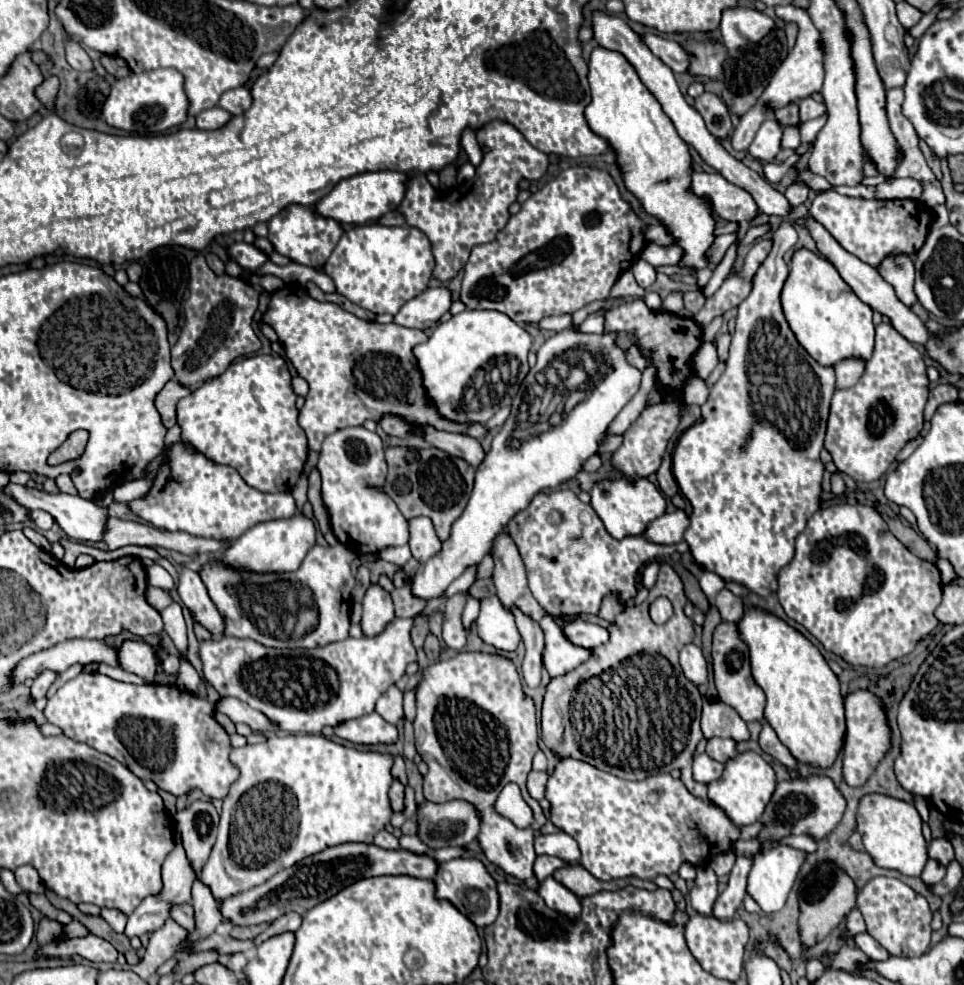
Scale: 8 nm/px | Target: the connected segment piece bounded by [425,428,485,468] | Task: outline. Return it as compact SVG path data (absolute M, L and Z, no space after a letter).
M427 428L427 430L425 430L425 440L427 440L431 446L449 452L451 456L463 458L465 462L473 464L473 468L479 468L481 460L485 458L485 450L483 450L481 442L475 440L475 438L463 436L463 434L439 432L439 430Z

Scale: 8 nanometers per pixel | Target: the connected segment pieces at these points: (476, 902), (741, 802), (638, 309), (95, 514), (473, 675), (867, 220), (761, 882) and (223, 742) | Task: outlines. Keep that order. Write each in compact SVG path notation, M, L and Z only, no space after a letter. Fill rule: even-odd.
M455 858L449 862L439 864L437 874L433 878L435 884L435 896L439 900L451 902L461 914L465 914L475 926L485 928L495 922L499 914L499 896L497 896L497 884L485 870L485 866L477 858Z
M743 752L737 758L729 760L725 764L723 776L719 780L711 782L707 788L709 788L709 800L713 804L717 804L729 816L729 820L733 820L733 824L737 828L741 828L741 826L753 824L761 818L761 814L775 790L775 772L759 754Z
M633 298L633 300L623 302L621 306L605 312L605 330L603 332L605 334L609 334L609 332L633 334L639 340L639 344L631 344L625 350L625 358L629 360L629 364L633 364L637 370L643 372L651 362L651 366L657 370L657 380L659 380L661 388L667 394L683 394L685 384L693 376L693 356L697 354L697 350L703 344L703 330L693 318L681 318L671 312L655 312L655 310L647 308L643 298Z
M9 484L5 488L5 494L9 494L11 498L15 498L21 506L29 508L29 510L45 510L49 512L57 524L61 526L61 530L77 540L77 542L99 542L103 540L103 534L105 534L105 528L107 528L107 520L109 520L109 512L107 512L107 506L97 506L95 502L91 500L85 500L81 496L71 496L71 494L47 494L43 490L37 490L37 488L27 488L27 486L19 486L19 484Z
M459 652L449 660L429 664L421 670L415 692L417 718L415 738L417 752L429 766L423 780L425 798L429 802L465 800L477 808L481 830L479 846L489 862L505 874L521 880L529 890L537 892L539 880L533 876L535 832L547 822L539 802L527 792L527 774L537 746L535 702L521 688L521 678L511 660L499 654ZM515 782L525 802L533 808L535 822L521 830L511 820L495 812L495 800L505 784Z
M835 190L819 194L811 206L809 216L817 220L825 230L853 256L869 266L879 266L887 256L915 256L929 234L933 212L921 200L879 200L879 198L851 198Z
M793 846L771 848L769 854L755 860L749 872L747 892L765 912L779 912L785 906L785 900L805 860L805 850L797 850Z
M83 672L65 682L45 706L45 718L59 726L67 738L85 742L91 748L109 754L125 764L141 780L153 780L161 790L175 796L187 794L195 788L203 790L209 798L225 798L229 786L237 780L239 770L229 762L229 736L213 718L213 704L173 684L125 684L99 672Z

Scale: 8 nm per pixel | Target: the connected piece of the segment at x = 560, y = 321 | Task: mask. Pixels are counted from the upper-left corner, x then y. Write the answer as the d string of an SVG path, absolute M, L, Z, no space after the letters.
M567 314L567 316L549 316L549 318L543 318L537 326L539 326L541 330L561 332L561 330L565 330L569 324L571 324L571 316Z

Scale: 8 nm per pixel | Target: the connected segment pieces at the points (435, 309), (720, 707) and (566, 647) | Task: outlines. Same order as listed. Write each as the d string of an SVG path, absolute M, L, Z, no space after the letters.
M445 286L427 288L423 294L405 302L401 310L395 314L395 322L405 328L429 330L437 326L439 318L451 308L451 290Z
M705 700L701 730L707 740L719 736L719 738L733 738L735 742L745 742L751 738L747 724L741 720L741 716L723 702Z
M547 616L541 620L541 628L545 632L545 652L543 652L543 664L551 678L563 676L589 660L591 650L589 648L577 648L573 642L567 640L563 630Z

